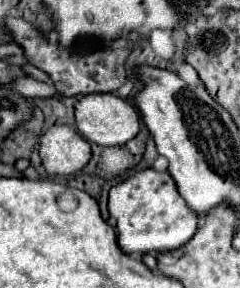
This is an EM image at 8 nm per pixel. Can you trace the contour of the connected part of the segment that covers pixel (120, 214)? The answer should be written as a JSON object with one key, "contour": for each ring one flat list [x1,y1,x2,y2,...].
{"contour":[[151,167,111,187,107,207,111,217,117,221,119,247,129,255,177,249,195,235,201,219,195,211,187,209,187,203,179,197,173,177,167,171,155,171]]}

